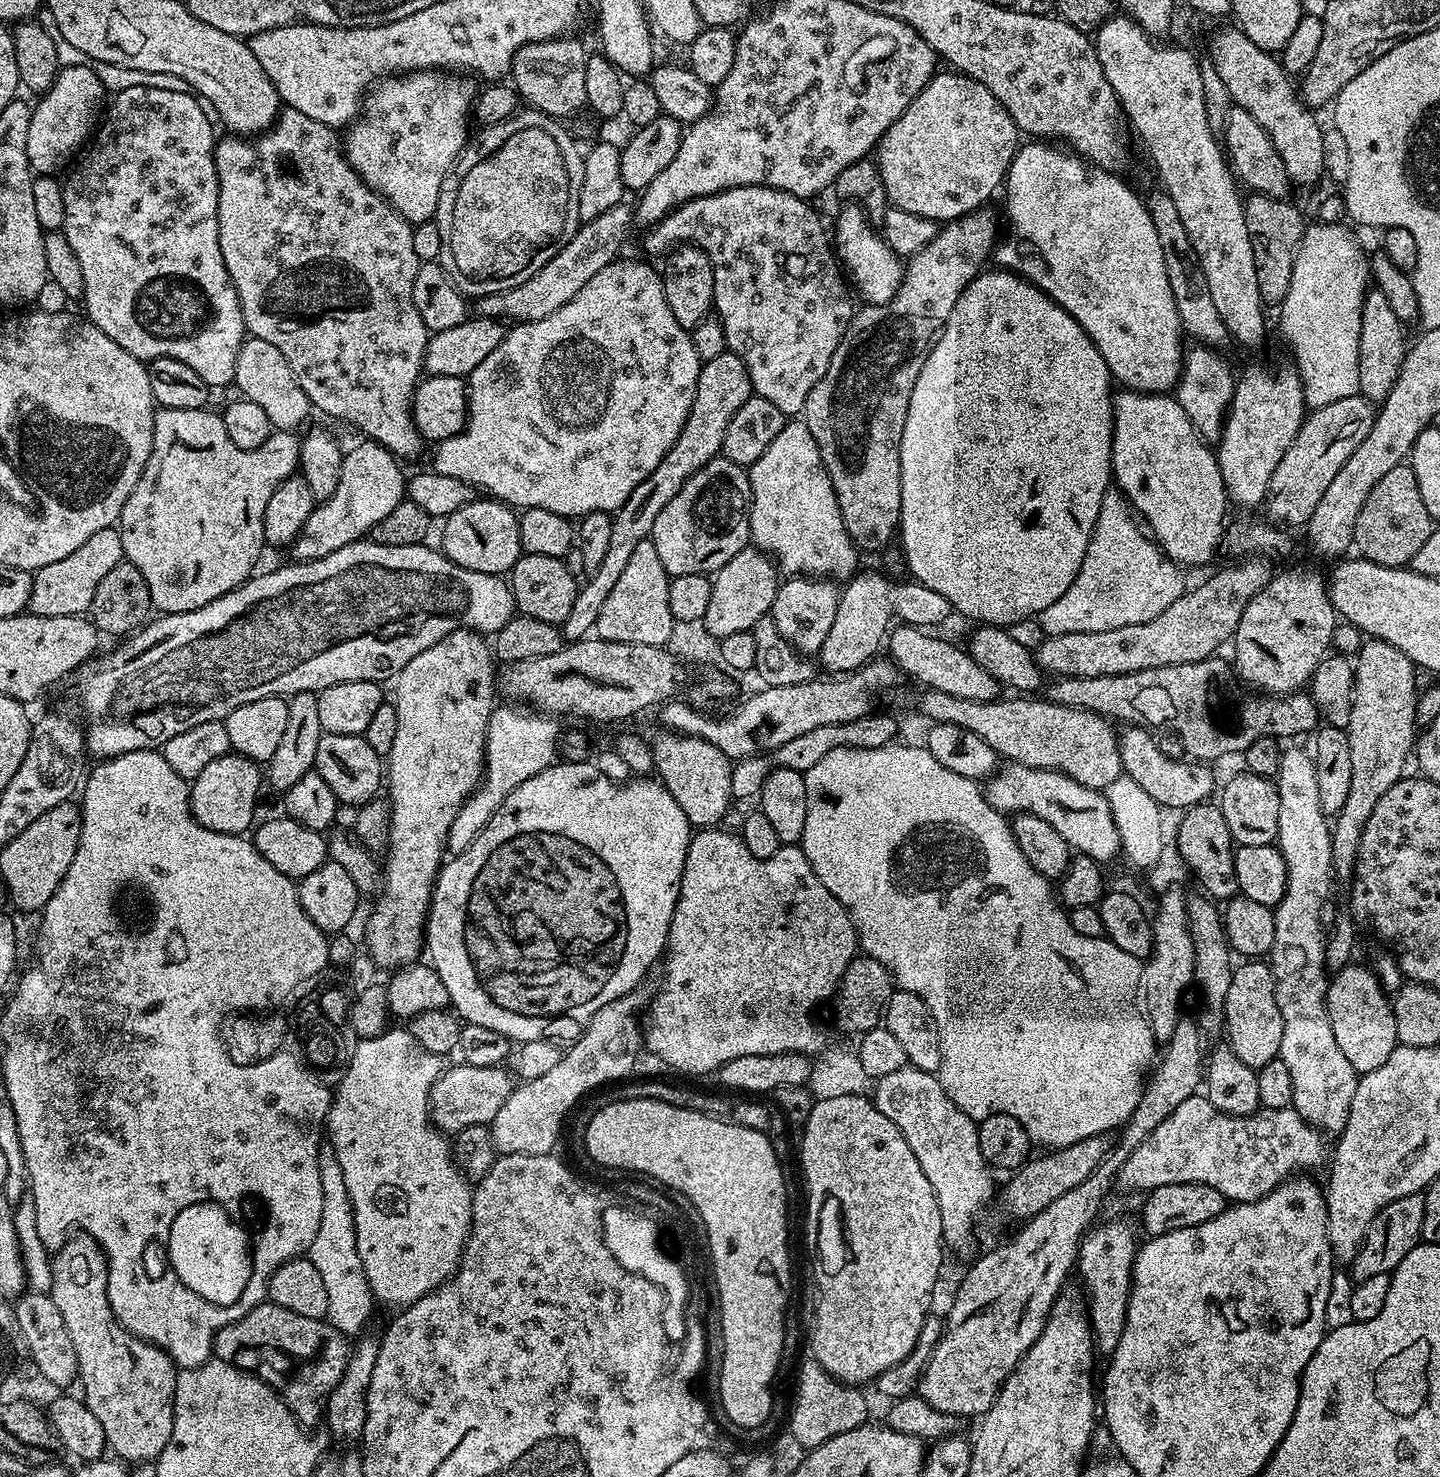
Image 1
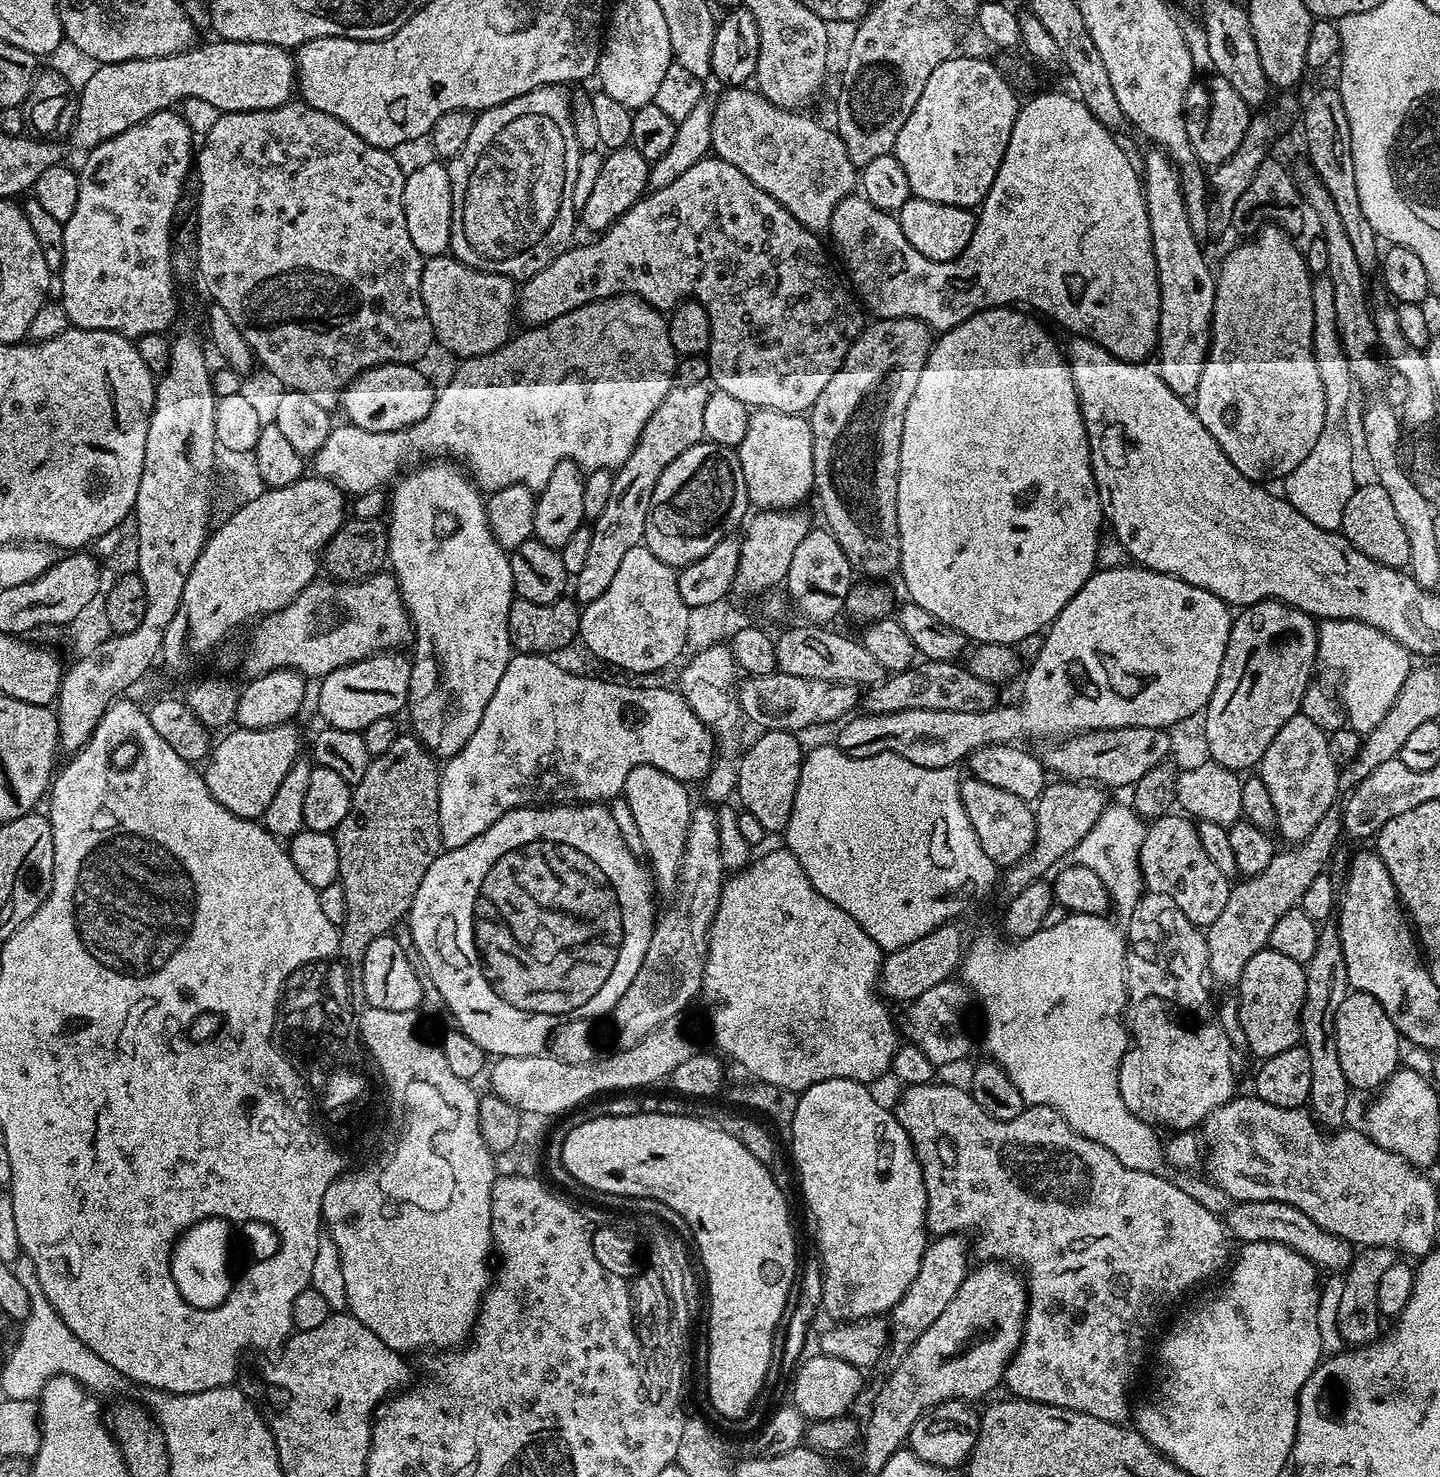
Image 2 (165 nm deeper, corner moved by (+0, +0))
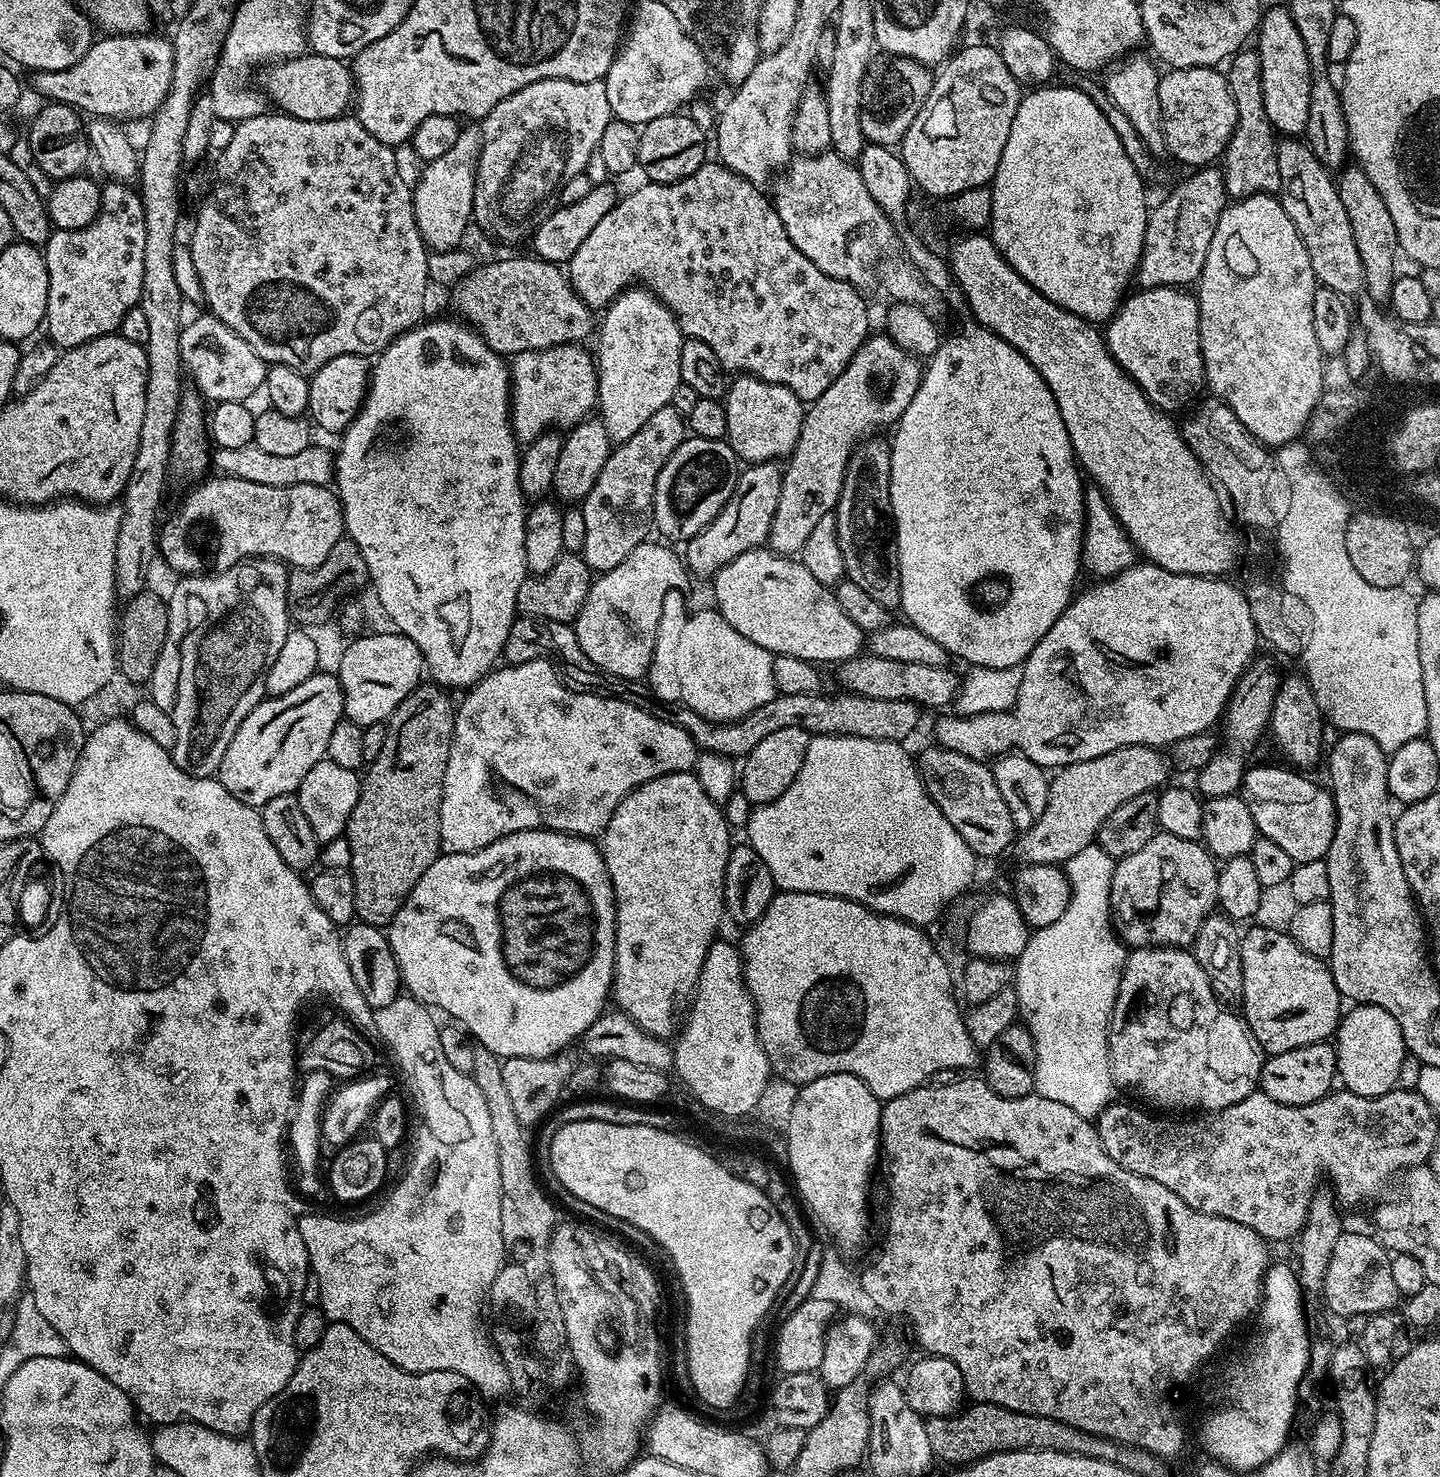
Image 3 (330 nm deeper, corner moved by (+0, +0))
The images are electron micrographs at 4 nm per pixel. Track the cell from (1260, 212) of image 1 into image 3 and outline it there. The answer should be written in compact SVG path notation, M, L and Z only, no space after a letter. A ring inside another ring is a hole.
M1255 50L1237 52L1227 65L1226 75L1230 94L1234 94L1238 118L1234 126L1234 134L1228 145L1224 147L1222 157L1224 189L1232 198L1253 196L1259 192L1279 193L1280 179L1278 178L1278 154L1276 153L1278 136L1272 127L1270 118L1266 118L1266 102L1262 102L1262 66L1259 52Z

